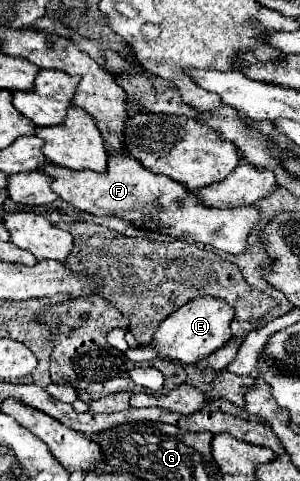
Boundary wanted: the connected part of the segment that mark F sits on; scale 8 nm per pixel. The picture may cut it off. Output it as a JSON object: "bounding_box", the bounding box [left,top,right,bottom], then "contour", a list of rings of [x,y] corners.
{"bounding_box":[42,152,260,254],"contour":[[[110,152],[108,168],[104,174],[94,170],[70,170],[52,162],[46,162],[42,172],[54,178],[52,190],[78,210],[94,216],[118,216],[146,228],[156,228],[180,240],[210,244],[230,254],[242,254],[246,250],[248,232],[260,220],[260,212],[254,206],[232,210],[216,210],[208,206],[204,208],[200,206],[200,200],[192,196],[192,192],[188,192],[182,184],[164,174],[154,174],[146,170],[128,154]]]}

